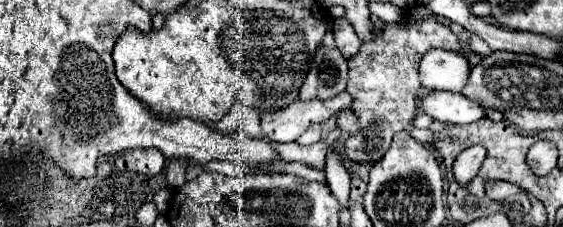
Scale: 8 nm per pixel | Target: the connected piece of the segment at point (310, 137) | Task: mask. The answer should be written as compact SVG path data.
M315 124L315 126L307 128L307 132L297 140L297 144L307 146L307 144L315 144L315 142L319 142L319 140L321 140L321 126Z

